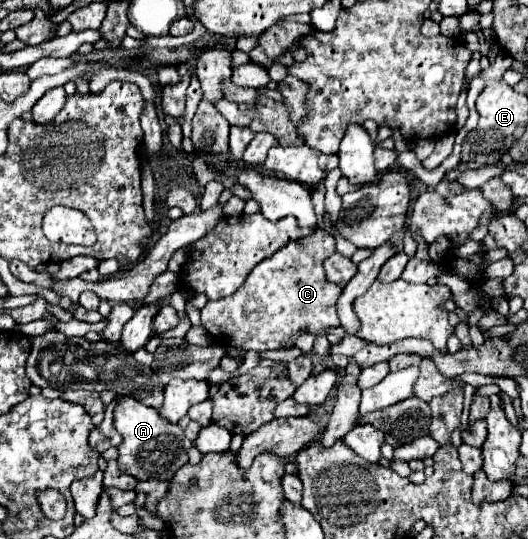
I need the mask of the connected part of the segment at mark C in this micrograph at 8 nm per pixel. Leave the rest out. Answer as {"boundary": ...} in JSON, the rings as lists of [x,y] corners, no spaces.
{"boundary":[[[316,229],[315,233],[285,245],[273,259],[259,263],[233,295],[207,301],[201,309],[201,325],[215,343],[225,343],[241,351],[269,351],[287,343],[301,327],[321,335],[327,327],[339,327],[335,303],[343,291],[329,283],[323,261],[335,253],[335,237]]]}

